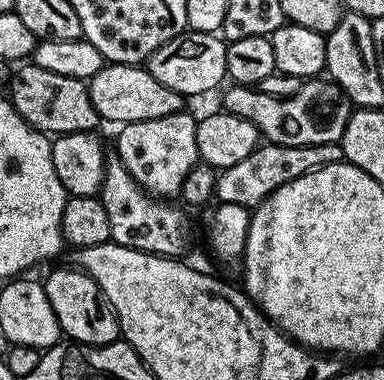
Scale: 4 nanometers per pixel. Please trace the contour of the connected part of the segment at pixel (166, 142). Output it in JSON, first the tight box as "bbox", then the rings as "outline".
{"bbox":[118,109,200,197],"outline":[[[184,109],[169,117],[157,117],[153,121],[137,121],[125,123],[118,128],[119,160],[148,195],[156,197],[175,197],[181,189],[181,181],[189,175],[189,169],[200,162],[197,149],[196,116],[191,116],[190,110]]]}

